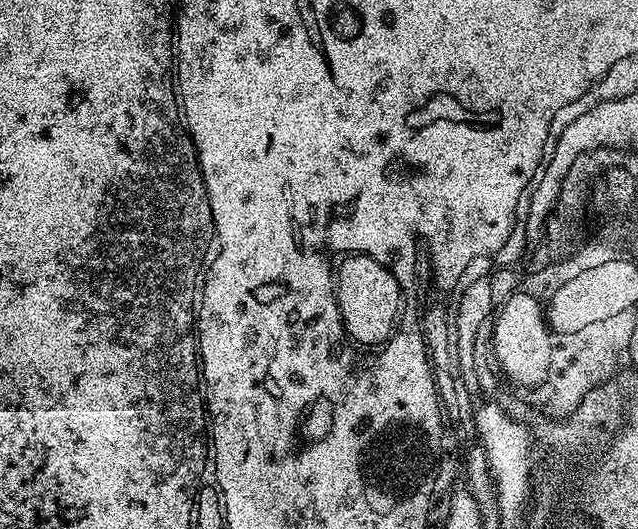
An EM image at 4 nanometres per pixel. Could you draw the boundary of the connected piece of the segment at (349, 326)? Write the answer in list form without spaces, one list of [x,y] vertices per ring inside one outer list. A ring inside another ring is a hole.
[[[348,254],[334,272],[334,291],[336,308],[340,313],[340,321],[348,333],[349,340],[361,346],[383,346],[388,343],[402,311],[400,292],[402,285],[386,266],[379,264],[374,258],[359,254]]]

